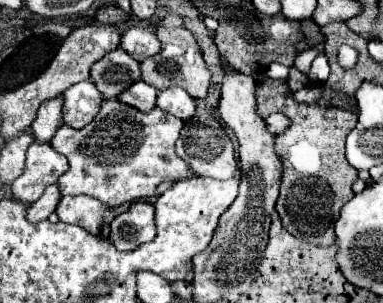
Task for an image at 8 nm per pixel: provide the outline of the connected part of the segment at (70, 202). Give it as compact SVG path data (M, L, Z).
M86 195L62 197L56 213L60 221L70 225L80 225L90 233L100 233L104 223L110 223L116 217L116 213L110 207L96 203L92 197Z

